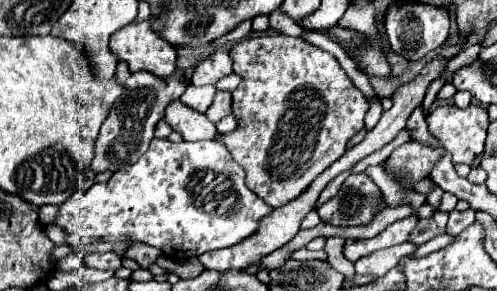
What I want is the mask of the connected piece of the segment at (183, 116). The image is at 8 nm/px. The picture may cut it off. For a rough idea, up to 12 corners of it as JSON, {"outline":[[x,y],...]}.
{"outline":[[179,100],[165,120],[185,140],[215,140],[215,124]]}

